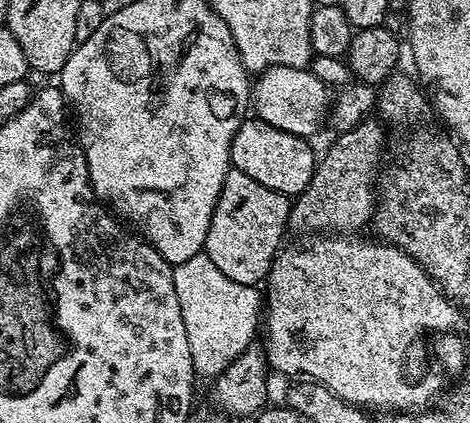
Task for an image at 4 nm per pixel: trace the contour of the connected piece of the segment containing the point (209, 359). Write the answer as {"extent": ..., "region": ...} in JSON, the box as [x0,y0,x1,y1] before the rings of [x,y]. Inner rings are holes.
{"extent":[173,252,263,379],"region":[[[199,252],[186,262],[179,263],[173,270],[175,295],[179,295],[179,311],[183,311],[183,327],[187,327],[187,343],[191,347],[193,372],[198,378],[212,379],[221,374],[235,358],[254,344],[253,336],[258,336],[259,322],[263,317],[263,293],[258,286],[235,283],[227,279],[215,263]]]}

